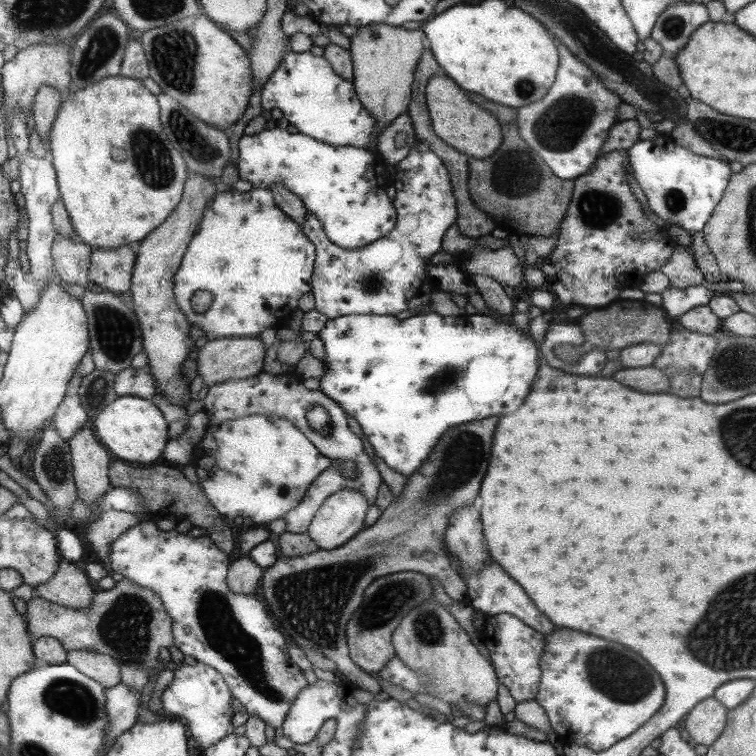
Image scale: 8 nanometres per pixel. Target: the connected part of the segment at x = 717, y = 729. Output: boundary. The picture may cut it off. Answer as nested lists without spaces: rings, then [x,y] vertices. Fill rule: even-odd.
[[[713,697],[699,703],[684,722],[684,728],[697,744],[710,746],[727,728],[728,708]]]

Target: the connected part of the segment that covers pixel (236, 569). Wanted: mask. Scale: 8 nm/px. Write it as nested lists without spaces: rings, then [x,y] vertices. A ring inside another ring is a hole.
[[[241,555],[232,561],[231,570],[227,572],[227,583],[231,591],[243,595],[254,595],[260,580],[263,580],[262,567],[250,556]]]

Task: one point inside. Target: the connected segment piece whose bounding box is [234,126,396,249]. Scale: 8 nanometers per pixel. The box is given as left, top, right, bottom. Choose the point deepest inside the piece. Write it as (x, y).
(345, 187)

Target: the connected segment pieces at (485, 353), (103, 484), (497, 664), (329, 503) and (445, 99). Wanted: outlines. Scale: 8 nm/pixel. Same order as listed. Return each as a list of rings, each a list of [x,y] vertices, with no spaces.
[[[472,311],[467,316],[458,317],[444,317],[439,313],[430,312],[428,314],[412,315],[403,320],[397,319],[396,315],[350,314],[335,319],[328,319],[326,326],[318,332],[318,336],[324,343],[324,351],[326,351],[326,358],[322,360],[326,372],[320,379],[318,389],[338,404],[343,405],[344,411],[354,417],[354,420],[360,424],[364,434],[368,436],[375,454],[382,458],[384,463],[392,470],[406,477],[414,474],[420,470],[420,467],[424,466],[424,463],[430,458],[432,451],[435,450],[436,444],[439,443],[438,440],[456,425],[460,426],[460,424],[468,424],[468,422],[484,420],[484,418],[500,416],[500,414],[502,416],[514,414],[524,404],[524,398],[530,394],[534,376],[539,374],[538,348],[536,348],[534,341],[526,338],[522,334],[522,330],[518,330],[518,327],[502,322],[497,323],[496,319],[490,317],[490,315],[481,315]]]
[[[88,422],[82,424],[82,428],[68,442],[80,500],[84,500],[88,510],[94,513],[96,510],[92,502],[111,488],[108,472],[113,461],[112,454],[96,440]]]
[[[506,613],[487,616],[481,636],[488,649],[499,684],[506,686],[517,704],[535,700],[542,679],[543,670],[540,663],[543,652],[546,651],[546,637],[531,625],[524,624],[520,618]]]
[[[346,488],[328,496],[307,533],[320,549],[332,550],[354,539],[364,526],[368,498],[360,490]]]
[[[437,72],[428,80],[425,97],[436,136],[446,144],[456,148],[466,157],[474,157],[479,160],[488,158],[490,154],[494,154],[498,150],[498,146],[502,142],[502,132],[498,128],[498,120],[494,116],[490,116],[486,110],[482,110],[480,106],[476,106],[475,102],[470,102],[471,98],[464,94],[462,88],[456,86],[456,82],[452,82],[450,78]]]

